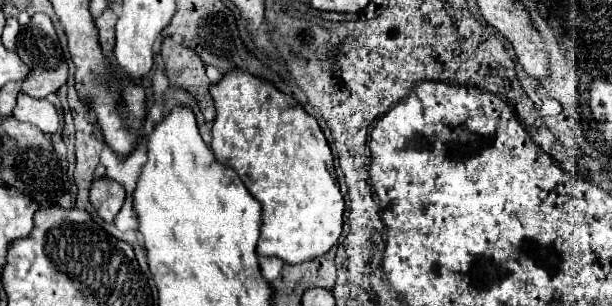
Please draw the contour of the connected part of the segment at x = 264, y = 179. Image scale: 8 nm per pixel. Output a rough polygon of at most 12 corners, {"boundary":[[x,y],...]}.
{"boundary":[[231,70],[211,144],[263,208],[257,252],[289,264],[341,236],[317,120]]}

